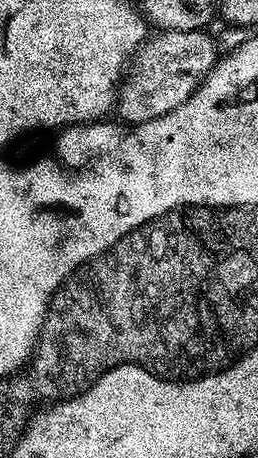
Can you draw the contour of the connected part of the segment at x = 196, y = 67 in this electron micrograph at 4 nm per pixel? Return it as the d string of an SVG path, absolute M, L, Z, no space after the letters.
M163 30L149 38L135 53L133 63L119 88L116 113L125 124L160 118L182 106L205 81L217 63L218 50L213 36L205 30Z

